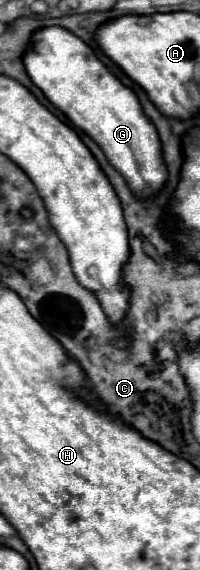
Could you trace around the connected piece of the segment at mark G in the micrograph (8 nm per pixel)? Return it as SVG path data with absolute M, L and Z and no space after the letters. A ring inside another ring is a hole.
M50 26L44 30L38 30L32 36L32 48L26 52L24 56L24 64L26 64L26 72L32 78L32 82L46 94L46 98L58 108L62 110L76 128L84 130L106 154L108 162L124 176L124 180L128 182L130 190L138 196L138 198L146 198L146 196L154 196L158 194L166 180L168 180L168 168L166 162L162 158L162 142L158 138L156 126L146 118L138 96L134 94L134 90L130 90L128 86L124 86L94 54L94 50L80 40L78 36L74 36L70 30L60 28L60 26Z

